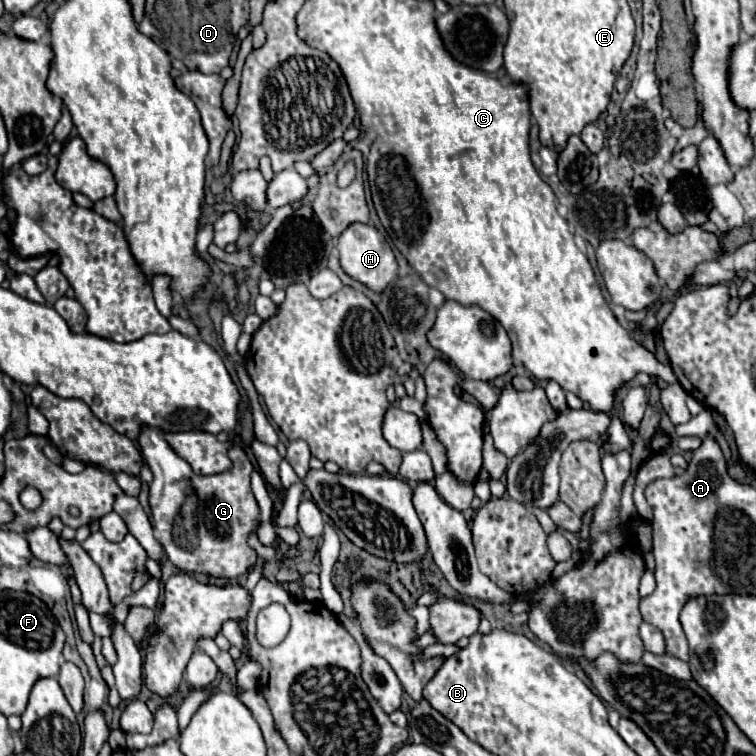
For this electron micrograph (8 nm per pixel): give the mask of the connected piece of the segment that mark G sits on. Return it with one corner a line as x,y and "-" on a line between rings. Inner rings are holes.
142,424
140,436
138,436
140,452
150,466
154,480
150,484
150,508
152,508
152,520
156,528
156,538
162,544
168,560
180,568
182,572
196,572
196,574
208,574
208,576
224,576
224,578
238,578
246,572
250,572
256,564
256,552
248,546
246,538
250,532
256,532
256,518
258,518
258,504
250,490
250,474
254,466
250,464
248,456
240,446
230,446
228,458
232,460
230,470
202,476
196,474
186,460
182,460
164,440
164,434
152,426

